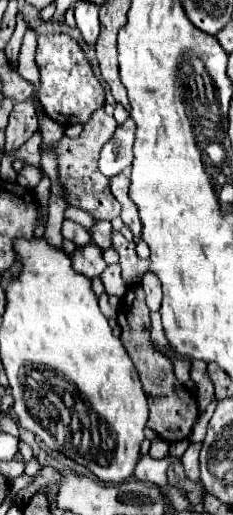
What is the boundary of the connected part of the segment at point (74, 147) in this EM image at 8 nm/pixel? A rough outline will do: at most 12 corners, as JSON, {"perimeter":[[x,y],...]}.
{"perimeter":[[95,110],[77,138],[63,136],[57,176],[71,206],[119,216],[99,152],[117,122]]}

